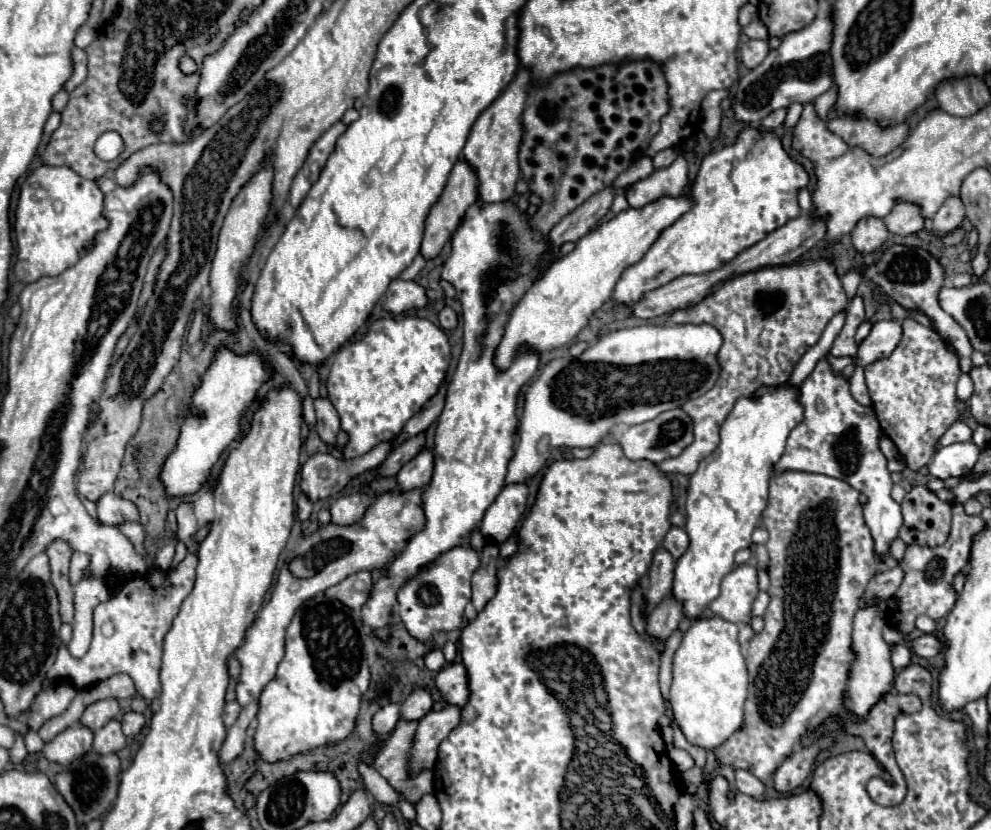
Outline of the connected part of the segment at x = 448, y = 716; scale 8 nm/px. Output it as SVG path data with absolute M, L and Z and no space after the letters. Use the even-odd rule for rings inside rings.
M448 706L440 712L430 710L418 724L414 746L410 750L410 768L434 768L438 744L462 722L462 706Z

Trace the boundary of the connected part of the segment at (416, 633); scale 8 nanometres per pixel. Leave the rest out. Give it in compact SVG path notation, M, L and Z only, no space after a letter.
M456 546L400 588L398 614L410 636L420 642L428 642L436 632L448 632L462 626L464 608L470 602L470 578L478 566L478 554L470 546Z

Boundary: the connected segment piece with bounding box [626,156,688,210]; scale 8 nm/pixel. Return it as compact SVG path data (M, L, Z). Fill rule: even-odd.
M678 156L672 166L662 168L662 170L654 170L652 176L638 180L636 184L632 184L626 192L626 200L630 204L630 208L640 210L642 206L648 206L650 202L656 202L662 196L670 196L670 198L678 198L684 194L686 186L688 186L688 166L684 156Z

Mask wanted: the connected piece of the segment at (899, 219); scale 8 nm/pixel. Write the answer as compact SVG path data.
M898 202L894 206L894 210L884 218L884 224L886 224L890 234L908 236L908 234L920 232L924 220L918 212L918 206L908 204L908 202Z

